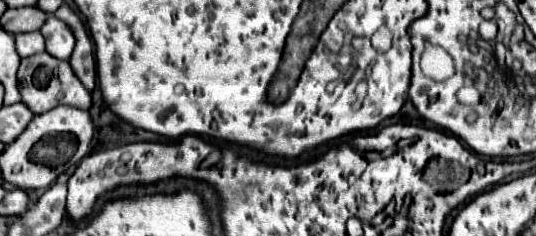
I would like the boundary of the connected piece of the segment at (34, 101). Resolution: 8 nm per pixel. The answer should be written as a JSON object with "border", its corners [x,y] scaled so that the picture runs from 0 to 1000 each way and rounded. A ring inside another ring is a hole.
{"border":[[[86,220],[63,229],[56,246],[41,246],[37,297],[34,297],[34,339],[37,339],[37,390],[41,390],[41,432],[63,475],[78,483],[97,466],[104,441],[131,441],[146,449],[153,466],[164,466],[172,449],[172,390],[146,347],[146,322],[138,297],[131,297],[127,254],[108,254]]]}

